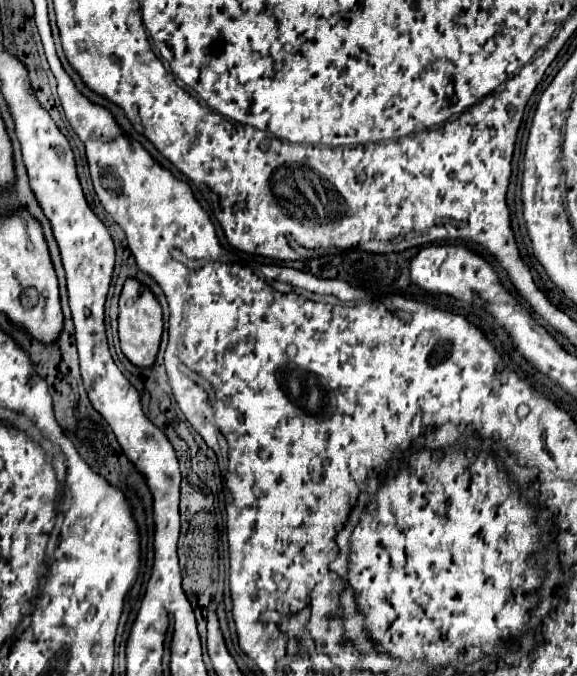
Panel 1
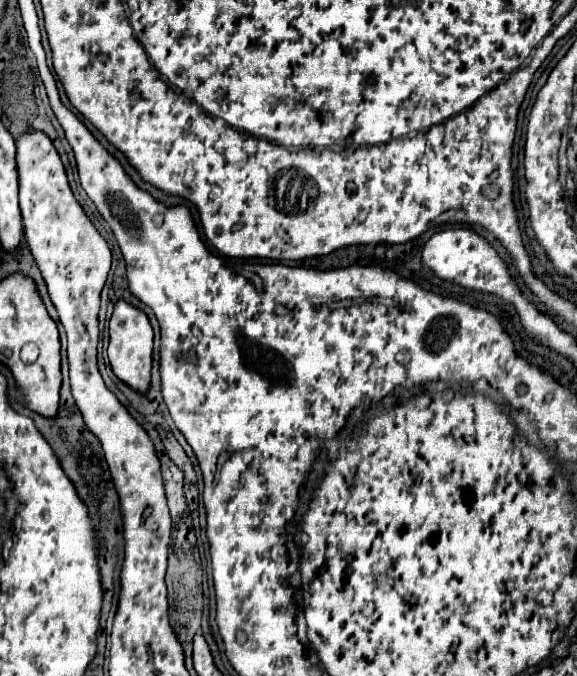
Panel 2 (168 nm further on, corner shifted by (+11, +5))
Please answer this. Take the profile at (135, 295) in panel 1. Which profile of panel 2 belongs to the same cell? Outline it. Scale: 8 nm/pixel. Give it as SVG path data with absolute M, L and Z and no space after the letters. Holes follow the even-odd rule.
M118 299L114 303L112 319L110 319L110 345L108 345L108 361L118 379L128 383L132 389L146 393L150 385L150 369L152 369L152 325L148 315L134 307L132 303Z

